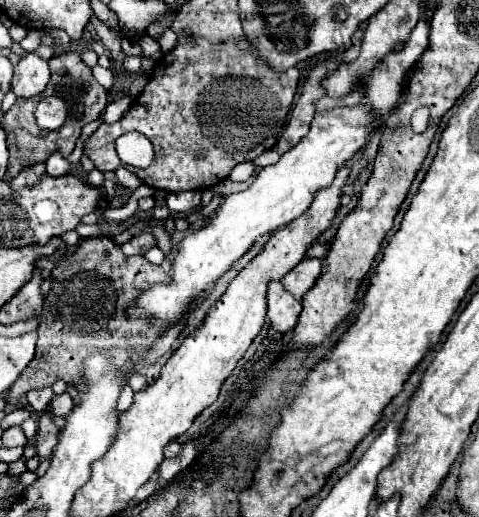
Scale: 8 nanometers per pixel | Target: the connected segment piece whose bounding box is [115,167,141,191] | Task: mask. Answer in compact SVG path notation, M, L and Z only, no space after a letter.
M119 167L117 171L117 179L119 179L119 183L123 185L123 187L127 187L127 189L137 189L139 185L141 185L141 179L135 175L135 173L131 173L129 169L125 169L125 167Z

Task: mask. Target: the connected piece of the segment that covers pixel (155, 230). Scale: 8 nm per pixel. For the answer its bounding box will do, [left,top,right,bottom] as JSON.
[151,225,171,253]

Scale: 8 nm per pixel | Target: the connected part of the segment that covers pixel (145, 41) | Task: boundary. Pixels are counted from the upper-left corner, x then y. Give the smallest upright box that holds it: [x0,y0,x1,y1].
[139,35,159,57]

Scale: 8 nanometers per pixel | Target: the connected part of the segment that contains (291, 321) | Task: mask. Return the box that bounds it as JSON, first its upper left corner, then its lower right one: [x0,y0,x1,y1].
[267,281,301,333]

